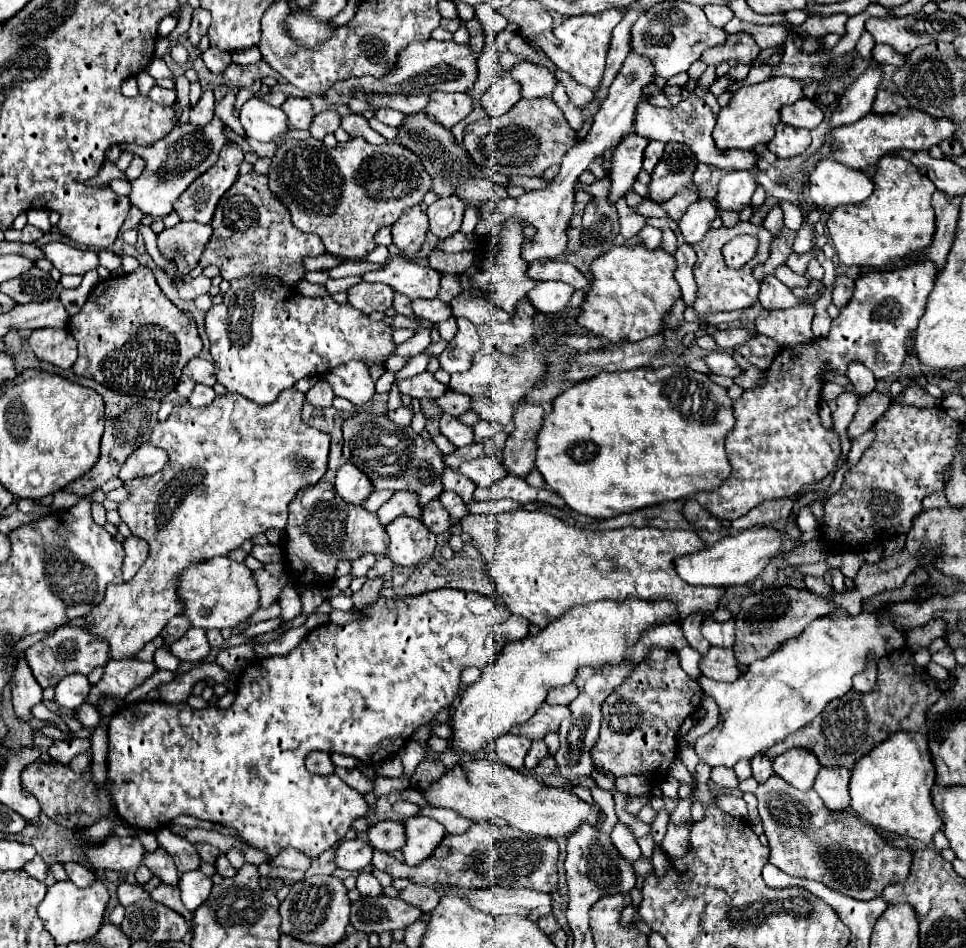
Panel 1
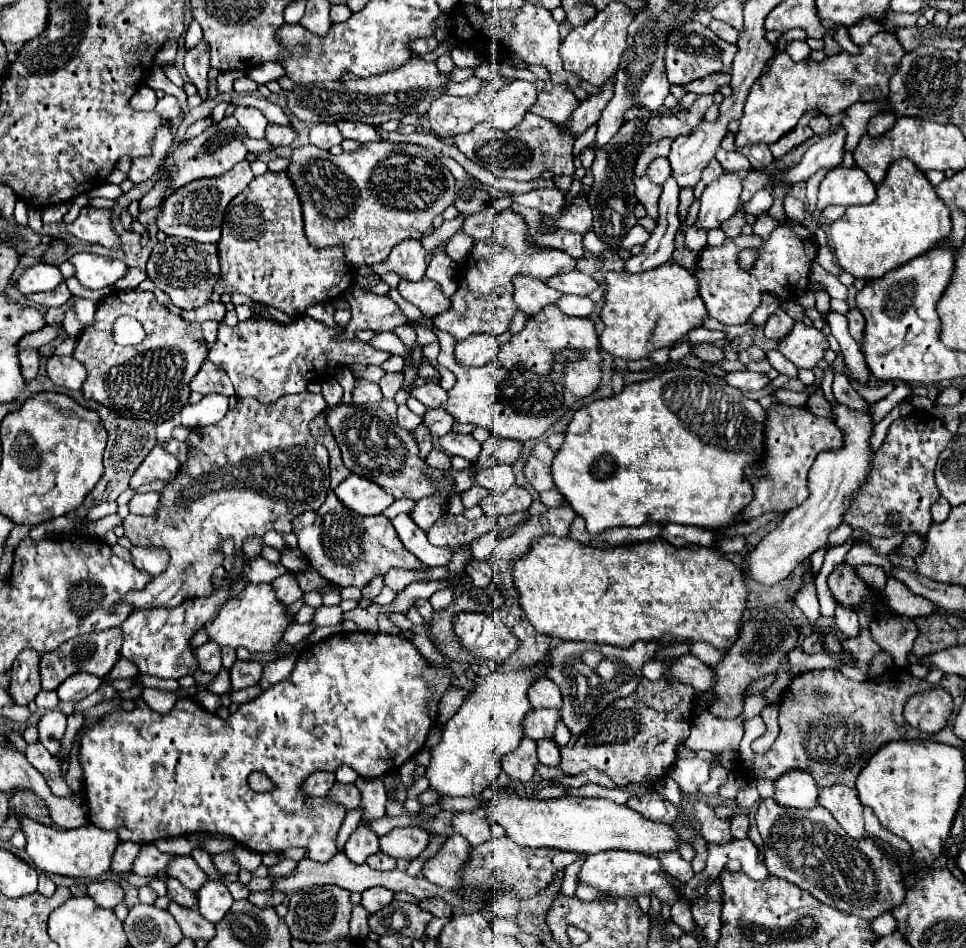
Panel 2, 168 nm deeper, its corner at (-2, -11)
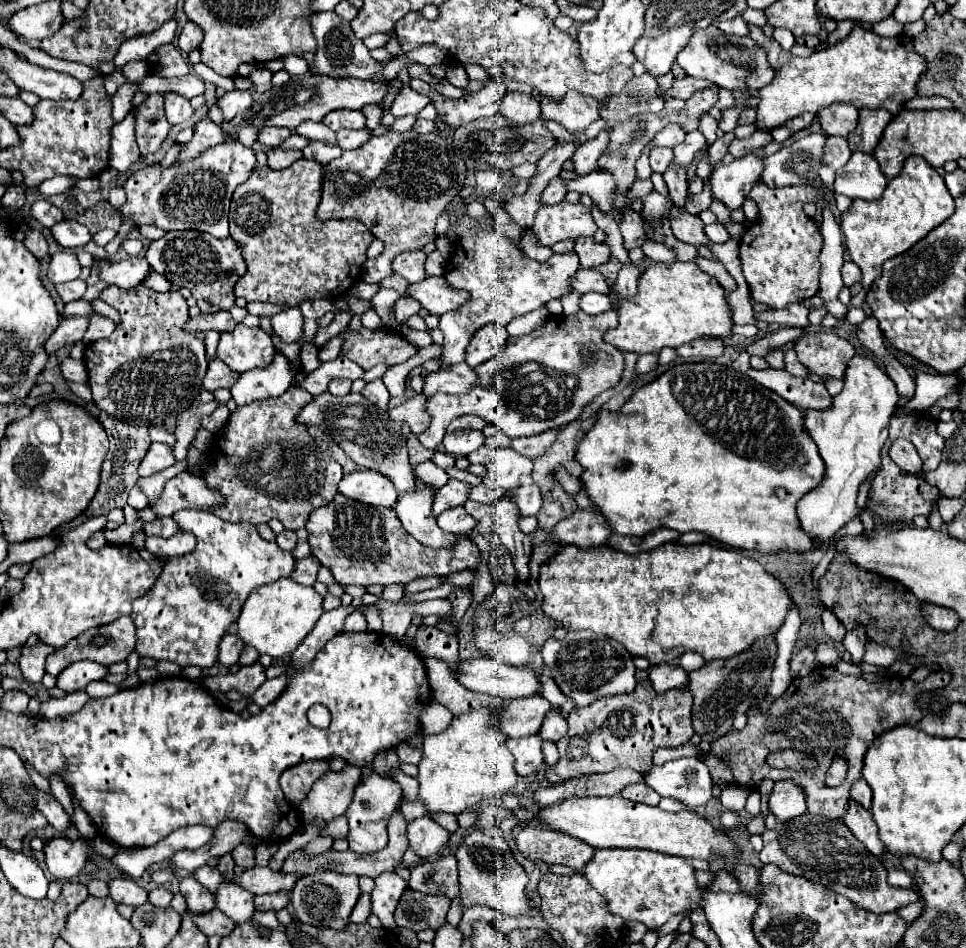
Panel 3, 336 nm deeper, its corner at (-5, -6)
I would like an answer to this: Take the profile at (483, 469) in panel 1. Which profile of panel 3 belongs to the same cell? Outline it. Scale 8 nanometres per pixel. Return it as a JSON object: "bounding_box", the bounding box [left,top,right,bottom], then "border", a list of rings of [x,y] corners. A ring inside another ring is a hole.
{"bounding_box":[468,446,532,490],"border":[[[482,446],[476,452],[468,454],[472,464],[484,464],[488,474],[484,476],[484,484],[494,490],[510,490],[512,486],[520,486],[522,478],[532,472],[532,460],[528,456],[516,454],[512,448],[488,448]]]}

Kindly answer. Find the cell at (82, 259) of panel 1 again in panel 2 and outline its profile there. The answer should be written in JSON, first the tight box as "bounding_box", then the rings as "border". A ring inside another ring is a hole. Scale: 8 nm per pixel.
{"bounding_box":[69,253,127,289],"border":[[[77,253],[69,259],[75,267],[75,277],[87,289],[105,289],[121,279],[127,271],[127,265],[119,259],[101,257],[93,253]]]}

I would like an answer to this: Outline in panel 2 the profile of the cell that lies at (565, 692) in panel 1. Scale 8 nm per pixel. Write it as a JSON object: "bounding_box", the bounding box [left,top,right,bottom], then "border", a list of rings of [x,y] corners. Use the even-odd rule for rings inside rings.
{"bounding_box":[529,679,563,709],"border":[[[539,679],[533,685],[533,689],[529,689],[529,701],[535,709],[543,709],[543,707],[559,709],[563,705],[561,691],[551,679]]]}

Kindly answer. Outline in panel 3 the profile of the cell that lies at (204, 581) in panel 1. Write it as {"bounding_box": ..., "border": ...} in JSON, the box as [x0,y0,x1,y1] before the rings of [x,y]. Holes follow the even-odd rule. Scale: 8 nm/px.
{"bounding_box":[238,578,324,658],"border":[[[290,578],[272,582],[252,590],[244,610],[238,618],[238,636],[248,644],[260,650],[260,654],[270,654],[272,658],[290,656],[296,646],[312,632],[318,618],[324,614],[322,596],[312,586],[300,586]]]}

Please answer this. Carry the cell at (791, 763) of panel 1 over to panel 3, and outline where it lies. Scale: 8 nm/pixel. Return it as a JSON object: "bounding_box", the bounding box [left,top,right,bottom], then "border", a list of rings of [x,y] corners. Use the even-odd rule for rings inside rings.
{"bounding_box":[768,780,806,822],"border":[[[780,780],[774,784],[768,798],[768,808],[776,816],[776,822],[788,822],[806,812],[806,798],[798,784],[792,780]]]}

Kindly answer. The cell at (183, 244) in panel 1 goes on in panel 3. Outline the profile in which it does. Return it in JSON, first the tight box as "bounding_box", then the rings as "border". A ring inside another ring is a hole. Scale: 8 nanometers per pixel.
{"bounding_box":[146,230,246,314],"border":[[[196,230],[166,232],[160,240],[150,244],[146,250],[146,260],[150,262],[152,270],[166,276],[176,290],[188,288],[204,314],[230,310],[236,300],[234,284],[246,272],[246,262],[240,256],[240,248],[230,236],[214,238]]]}

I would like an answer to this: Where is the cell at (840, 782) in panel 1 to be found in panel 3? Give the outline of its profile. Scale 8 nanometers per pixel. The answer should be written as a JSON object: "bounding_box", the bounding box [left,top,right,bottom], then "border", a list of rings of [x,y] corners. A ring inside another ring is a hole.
{"bounding_box":[844,802,886,858],"border":[[[850,802],[848,814],[844,816],[844,824],[850,828],[850,832],[868,848],[870,854],[876,858],[884,858],[886,846],[878,836],[878,826],[868,810],[864,810],[860,804]]]}

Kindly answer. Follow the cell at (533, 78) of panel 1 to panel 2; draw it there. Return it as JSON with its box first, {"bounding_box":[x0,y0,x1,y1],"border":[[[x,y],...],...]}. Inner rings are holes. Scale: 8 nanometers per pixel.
{"bounding_box":[529,85,579,123],"border":[[[553,85],[551,91],[543,89],[539,93],[535,105],[529,111],[539,117],[545,117],[553,123],[565,123],[577,105],[579,105],[577,97],[567,87]]]}

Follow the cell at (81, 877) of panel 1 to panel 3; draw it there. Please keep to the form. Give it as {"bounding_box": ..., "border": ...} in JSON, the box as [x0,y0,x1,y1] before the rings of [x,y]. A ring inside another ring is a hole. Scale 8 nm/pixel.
{"bounding_box":[108,878,148,906],"border":[[[116,878],[108,882],[110,886],[110,898],[116,904],[130,904],[130,906],[142,906],[148,902],[148,892],[138,886],[136,882],[128,878]]]}

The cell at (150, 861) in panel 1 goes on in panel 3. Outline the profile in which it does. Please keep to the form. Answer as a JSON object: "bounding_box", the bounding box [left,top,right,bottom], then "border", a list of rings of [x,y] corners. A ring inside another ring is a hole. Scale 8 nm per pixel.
{"bounding_box":[180,878,216,914],"border":[[[184,878],[180,882],[180,892],[188,902],[188,912],[192,914],[206,914],[216,908],[214,894],[194,878]]]}

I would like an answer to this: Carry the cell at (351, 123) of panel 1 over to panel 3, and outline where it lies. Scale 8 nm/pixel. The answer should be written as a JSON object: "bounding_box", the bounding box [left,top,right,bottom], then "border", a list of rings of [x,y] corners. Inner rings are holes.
{"bounding_box":[322,110,366,132],"border":[[[334,110],[332,114],[326,114],[322,124],[326,124],[330,130],[338,132],[342,128],[366,128],[366,118],[364,114],[358,110]]]}

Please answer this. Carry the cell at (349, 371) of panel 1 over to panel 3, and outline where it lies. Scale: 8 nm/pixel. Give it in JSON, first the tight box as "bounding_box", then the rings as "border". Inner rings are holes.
{"bounding_box":[362,380,388,410],"border":[[[374,380],[374,382],[368,382],[362,390],[362,396],[368,398],[374,406],[378,406],[380,410],[386,410],[388,408],[388,390],[384,386],[382,380]]]}

